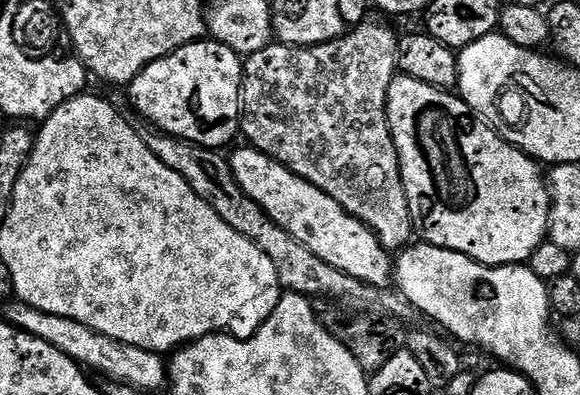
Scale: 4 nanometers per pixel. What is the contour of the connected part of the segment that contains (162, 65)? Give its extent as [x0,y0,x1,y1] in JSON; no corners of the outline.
[126,38,244,150]

